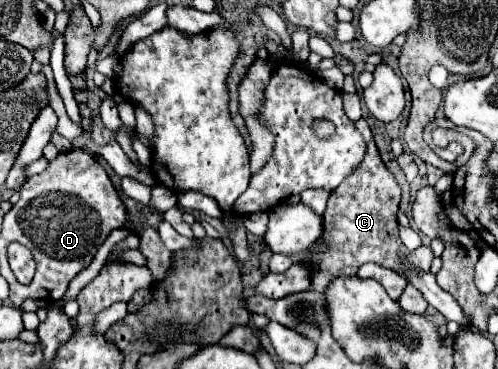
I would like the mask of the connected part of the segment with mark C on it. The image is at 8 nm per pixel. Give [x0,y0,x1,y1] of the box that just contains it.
[313,118,433,292]

